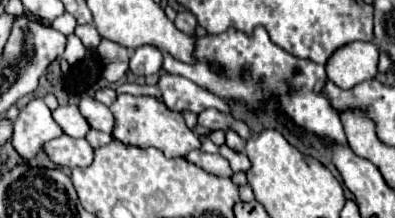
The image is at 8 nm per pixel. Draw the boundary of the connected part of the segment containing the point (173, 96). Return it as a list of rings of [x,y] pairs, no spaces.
[[[165,72],[165,74],[161,74],[157,86],[159,86],[169,110],[175,110],[175,112],[191,110],[191,112],[199,114],[201,110],[215,108],[215,110],[225,112],[225,114],[231,112],[231,108],[225,100],[217,98],[215,94],[209,94],[207,90],[201,90],[197,84],[189,82],[183,76]]]

